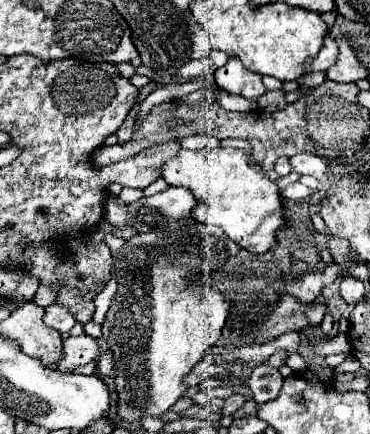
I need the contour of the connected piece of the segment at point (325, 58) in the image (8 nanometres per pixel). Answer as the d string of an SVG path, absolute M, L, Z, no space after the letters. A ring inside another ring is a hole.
M331 36L325 38L325 44L321 48L321 54L313 60L313 64L309 64L309 68L305 70L305 74L311 74L311 72L317 72L317 70L327 70L329 66L333 66L337 60L337 44Z

